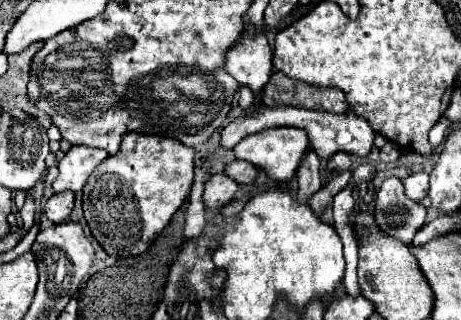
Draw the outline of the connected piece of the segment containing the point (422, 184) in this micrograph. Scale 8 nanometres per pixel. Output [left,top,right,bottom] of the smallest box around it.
[404,173,428,201]

